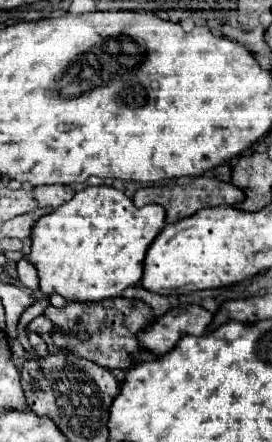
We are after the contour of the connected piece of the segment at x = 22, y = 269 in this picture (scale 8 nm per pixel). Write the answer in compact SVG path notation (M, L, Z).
M22 258L18 262L18 280L22 286L30 288L30 290L38 290L38 274L34 264L28 258Z

